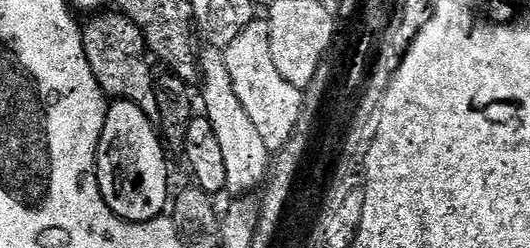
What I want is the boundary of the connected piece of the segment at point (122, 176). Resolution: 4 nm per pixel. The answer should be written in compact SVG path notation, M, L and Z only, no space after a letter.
M116 99L108 105L108 114L104 120L100 142L96 148L96 174L98 175L98 187L102 191L102 199L108 204L110 211L114 211L114 215L118 215L123 221L152 221L156 217L161 216L161 214L169 208L170 193L168 197L168 161L164 158L164 153L166 154L166 149L162 144L162 138L158 132L157 126L154 124L153 118L146 116L138 106L129 101Z

